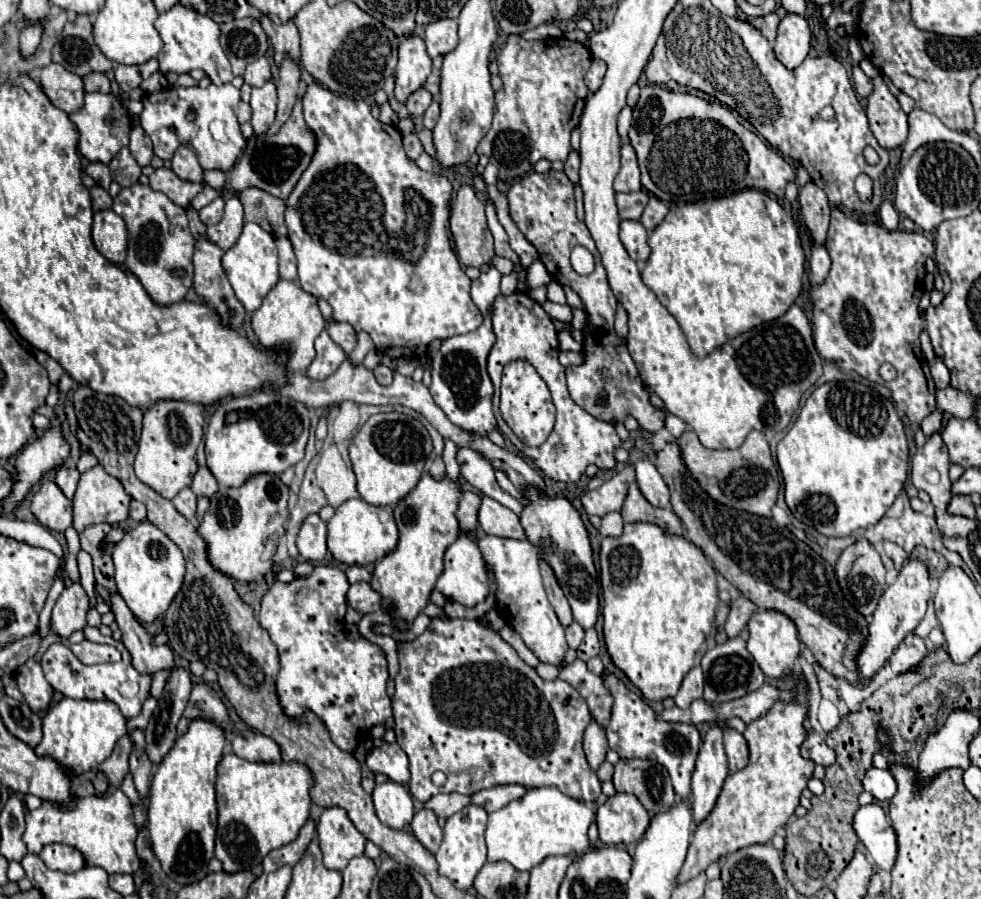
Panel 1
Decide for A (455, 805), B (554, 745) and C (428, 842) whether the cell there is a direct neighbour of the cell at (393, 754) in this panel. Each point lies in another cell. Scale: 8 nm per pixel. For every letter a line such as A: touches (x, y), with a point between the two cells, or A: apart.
A: apart
B: touches (407, 759)
C: apart

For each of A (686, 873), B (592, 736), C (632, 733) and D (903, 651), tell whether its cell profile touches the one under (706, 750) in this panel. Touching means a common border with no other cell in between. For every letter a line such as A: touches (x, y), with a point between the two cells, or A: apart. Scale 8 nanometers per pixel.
A: touches (714, 803)
B: apart
C: touches (694, 765)
D: apart

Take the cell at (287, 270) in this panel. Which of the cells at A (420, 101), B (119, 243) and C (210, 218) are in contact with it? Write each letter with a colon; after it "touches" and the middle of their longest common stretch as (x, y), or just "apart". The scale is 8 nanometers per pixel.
A: apart
B: apart
C: apart

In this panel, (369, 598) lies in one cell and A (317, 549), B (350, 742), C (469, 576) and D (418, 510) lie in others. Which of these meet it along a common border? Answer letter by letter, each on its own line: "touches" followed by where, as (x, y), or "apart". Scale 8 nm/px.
A: apart
B: touches (346, 595)
C: apart
D: touches (377, 593)

